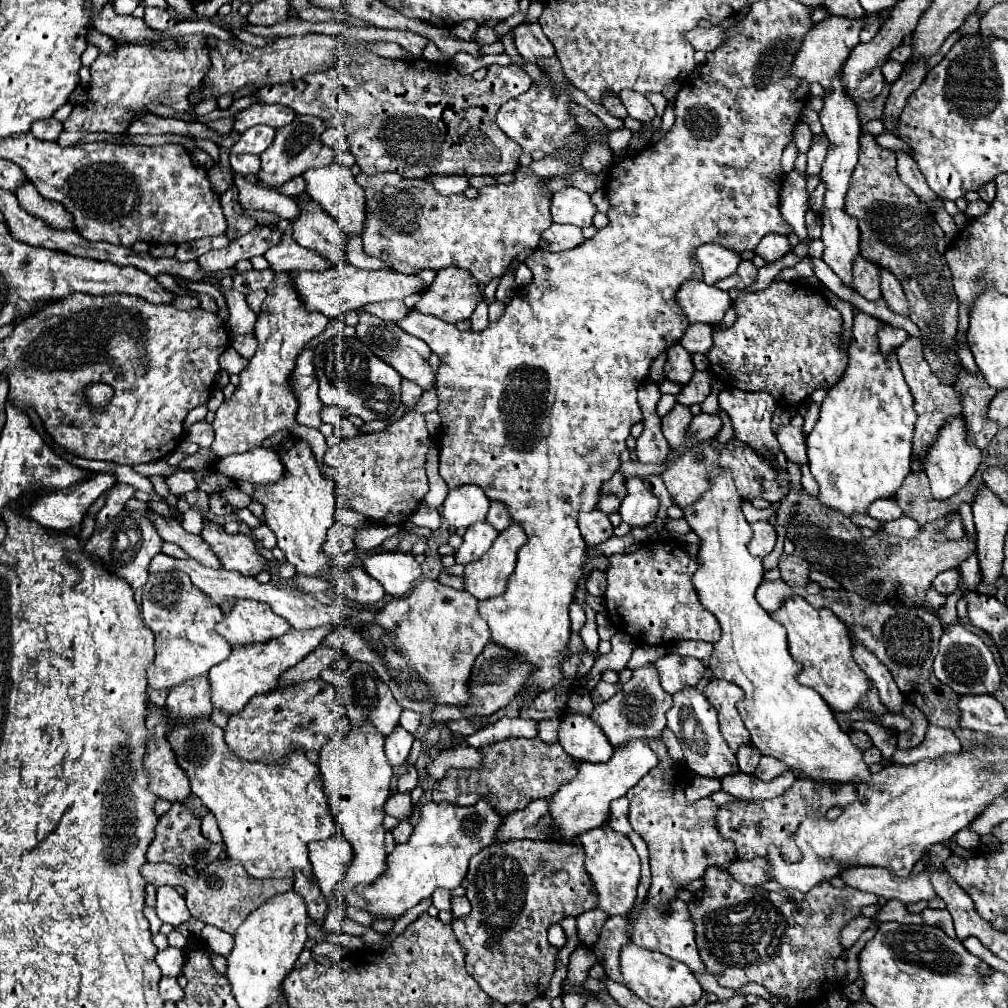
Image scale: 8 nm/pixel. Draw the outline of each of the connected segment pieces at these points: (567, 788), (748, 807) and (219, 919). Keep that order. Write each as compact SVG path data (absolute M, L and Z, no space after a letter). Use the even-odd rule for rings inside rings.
M631 739L623 747L617 747L613 757L607 763L579 765L577 777L565 783L553 795L553 805L549 805L549 809L553 809L553 819L557 821L557 827L561 829L561 841L573 841L573 837L607 823L611 801L625 797L627 791L633 785L637 785L637 781L657 765L659 759L657 759L657 753L649 747L651 741L655 739Z
M797 779L783 795L773 799L751 799L741 801L735 799L731 803L725 803L717 811L717 831L723 839L729 839L735 843L737 857L741 859L757 859L765 855L765 849L775 843L785 849L785 857L797 857L797 847L793 841L789 841L789 833L797 829L801 823L801 817L823 817L827 809L831 807L845 807L857 799L857 787L855 785L821 785L807 779Z
M227 857L211 863L205 871L199 873L197 879L189 877L179 867L173 867L169 863L145 863L141 867L141 875L153 883L156 888L160 886L181 886L187 891L187 907L191 911L191 917L203 921L205 925L219 927L227 933L235 933L237 927L245 921L249 913L253 913L259 905L269 901L271 897L279 893L287 893L293 889L293 881L289 879L269 879L269 881L257 881L255 877L249 877L245 873L243 865L237 861L229 861Z

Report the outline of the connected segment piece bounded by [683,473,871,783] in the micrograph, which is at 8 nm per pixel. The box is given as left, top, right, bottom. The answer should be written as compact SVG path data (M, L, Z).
M729 473L713 477L713 487L703 493L701 501L683 509L683 515L701 537L697 555L701 567L693 575L693 585L701 605L719 619L723 629L709 667L717 679L731 681L745 691L745 701L737 709L751 733L751 743L761 755L775 757L809 779L835 783L855 783L857 779L859 783L869 783L871 769L863 759L863 751L839 727L823 697L815 689L797 683L795 677L803 667L789 653L785 627L773 621L755 599L755 591L765 575L763 559L747 551L753 531L741 513L741 497L737 497Z

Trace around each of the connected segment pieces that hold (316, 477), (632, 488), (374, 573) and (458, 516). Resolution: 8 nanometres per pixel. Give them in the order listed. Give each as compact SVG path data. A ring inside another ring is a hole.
M291 437L287 441L287 445L283 447L281 451L281 463L285 465L285 477L273 485L267 485L267 487L261 487L257 489L255 487L255 493L253 497L263 503L265 507L265 523L271 527L271 531L275 533L277 537L277 547L285 553L285 561L289 565L293 565L297 569L297 573L301 575L309 575L309 577L321 577L321 579L331 579L331 571L333 571L333 565L331 565L331 555L327 555L323 551L323 545L327 541L327 531L329 527L333 525L333 513L335 513L335 483L325 477L319 467L317 467L317 461L309 449L309 445L297 437Z
M639 477L627 479L627 497L621 501L619 513L629 527L649 527L659 511L659 499L643 485Z
M375 553L363 559L363 567L393 597L409 593L421 579L421 565L411 553Z
M461 485L451 489L443 503L443 517L455 529L483 521L487 511L489 499L477 485Z

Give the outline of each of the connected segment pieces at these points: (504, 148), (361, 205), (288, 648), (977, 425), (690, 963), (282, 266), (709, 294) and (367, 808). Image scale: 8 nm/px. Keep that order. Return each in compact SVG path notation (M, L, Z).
M351 53L353 57L353 63L349 65L349 61L339 61L337 67L325 71L325 73L311 73L311 75L305 75L301 81L295 81L293 85L269 85L265 89L261 89L261 93L257 93L257 97L261 99L261 103L281 103L289 109L293 109L295 113L305 113L305 115L317 115L321 117L327 127L341 127L345 129L347 133L347 143L349 143L349 151L355 155L357 159L357 165L361 167L363 173L367 175L375 175L375 173L385 173L385 171L391 171L391 173L397 173L401 177L409 177L409 179L425 179L429 175L465 175L465 177L473 177L473 175L501 175L501 173L513 173L517 169L517 143L507 137L497 121L495 121L495 115L499 111L499 107L509 101L509 99L515 99L519 95L523 95L529 87L531 87L531 77L517 65L491 65L485 79L481 81L475 81L471 75L461 75L451 63L445 63L445 65L435 65L435 63L429 63L429 61L423 61L423 59L415 59L415 61L405 61L405 59L385 59L385 57L379 57L377 53Z
M333 163L325 167L311 167L303 173L303 179L307 181L307 193L325 209L329 211L341 229L345 231L345 237L349 239L353 233L363 231L363 221L365 221L365 193L363 189L355 183L355 177L349 167L343 163Z
M319 627L311 631L289 629L289 633L285 633L285 637L277 641L267 641L265 645L251 645L245 649L233 649L231 655L225 659L225 663L215 665L207 673L207 679L211 685L213 707L223 711L227 717L231 717L233 713L239 713L247 705L249 699L265 691L271 691L277 683L277 677L285 669L297 665L305 655L309 655L315 647L319 647L325 633L329 633L329 629L319 629Z
M963 371L957 389L961 389L963 405L965 405L965 425L967 425L967 441L979 449L985 449L991 439L997 433L997 425L987 419L987 405L995 397L993 389L985 383L985 379L979 375L971 375L969 371Z
M677 899L673 903L673 909L669 909L669 913L665 913L665 917L661 917L661 913L657 913L657 909L653 909L651 905L647 905L647 901L643 903L643 911L639 913L637 921L635 921L635 931L633 931L633 943L637 947L649 949L649 951L659 951L663 955L669 955L681 963L685 963L693 973L705 973L705 965L697 953L695 947L695 933L693 933L693 921L687 909L687 903Z
M283 235L279 245L273 245L265 259L273 271L325 271L331 265L311 249L301 247L291 235Z
M687 281L677 291L677 305L683 309L689 323L717 325L731 307L731 301L725 291L713 285L705 285L703 281Z
M363 725L347 735L337 735L333 741L319 751L319 769L323 775L323 791L329 799L331 813L337 817L343 835L353 847L353 861L343 877L343 897L349 907L367 909L367 901L355 891L359 885L367 887L387 871L387 851L385 851L385 801L389 797L393 769L383 753L381 733L373 725Z

